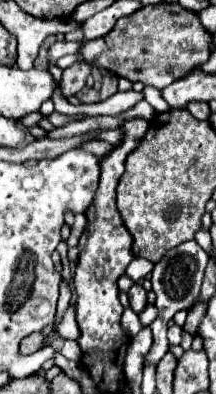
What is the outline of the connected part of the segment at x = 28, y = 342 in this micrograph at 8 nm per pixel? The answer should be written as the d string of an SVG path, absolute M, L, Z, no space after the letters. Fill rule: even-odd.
M40 332L26 336L26 338L22 340L22 344L20 344L20 354L32 354L32 352L40 350L40 342L42 342L42 338L44 338L44 336L42 336Z

